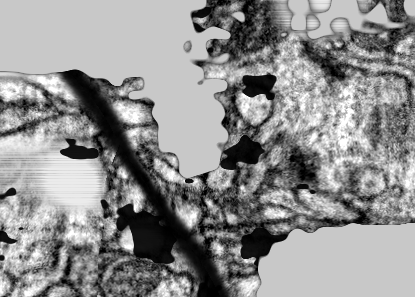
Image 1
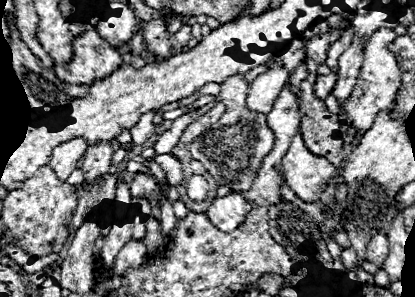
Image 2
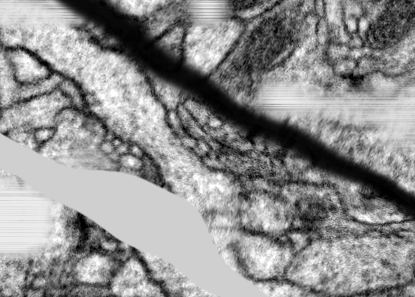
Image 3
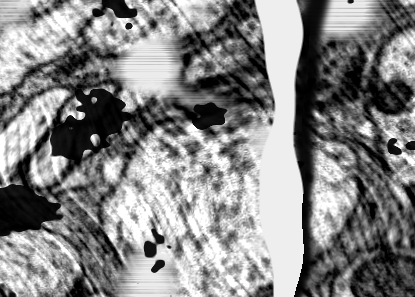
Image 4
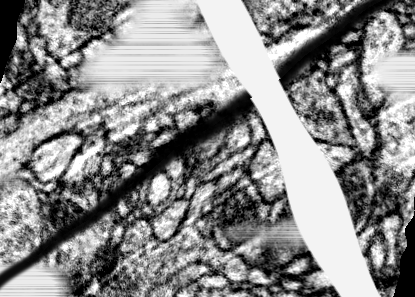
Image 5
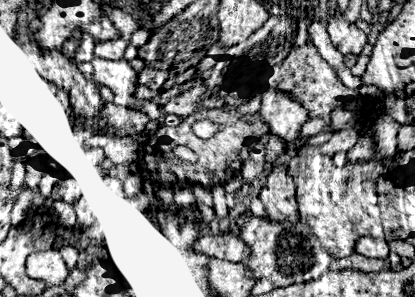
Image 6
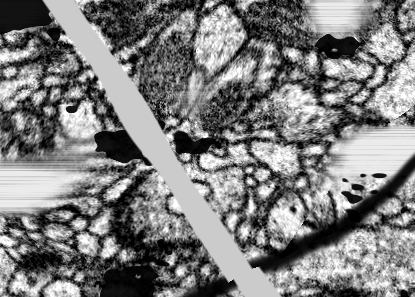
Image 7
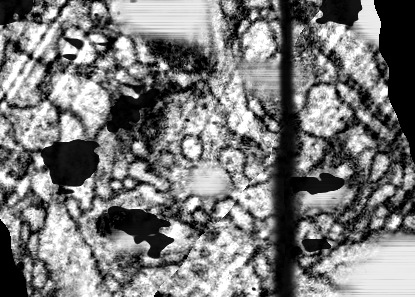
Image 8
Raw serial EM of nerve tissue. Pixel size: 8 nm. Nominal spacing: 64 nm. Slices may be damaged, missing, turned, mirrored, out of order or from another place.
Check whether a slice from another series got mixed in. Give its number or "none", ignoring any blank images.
4

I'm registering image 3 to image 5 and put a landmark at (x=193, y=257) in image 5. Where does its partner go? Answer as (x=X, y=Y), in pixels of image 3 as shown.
(x=303, y=71)

